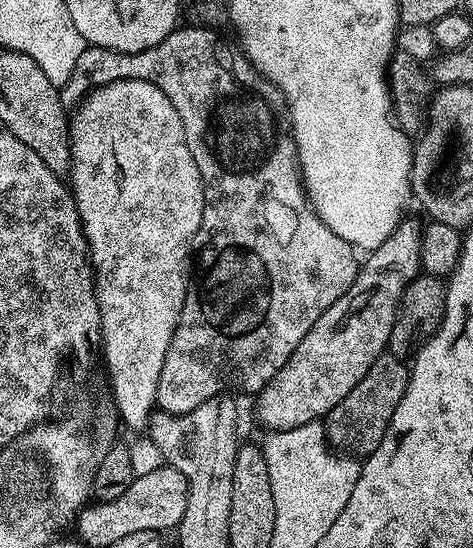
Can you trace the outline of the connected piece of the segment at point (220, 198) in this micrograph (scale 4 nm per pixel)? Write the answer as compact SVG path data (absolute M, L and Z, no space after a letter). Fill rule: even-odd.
M187 24L187 27L176 28L172 34L161 44L153 48L145 48L145 52L136 54L126 54L125 52L113 52L109 48L100 46L88 46L85 52L81 52L77 59L77 68L73 68L73 76L65 80L65 84L59 91L59 99L62 100L64 107L75 108L87 97L91 91L99 86L104 86L106 82L115 82L118 78L136 78L157 84L165 96L177 108L179 121L185 128L185 140L189 144L189 152L193 152L193 160L197 164L197 172L201 172L203 181L203 199L205 208L203 209L203 219L199 225L199 231L193 239L193 277L187 287L187 295L184 298L184 307L181 308L180 320L176 326L175 335L168 346L168 355L165 356L164 368L161 370L160 379L157 382L156 407L165 414L188 414L193 412L205 400L218 398L231 392L231 389L240 390L243 394L258 395L259 391L265 388L269 380L278 370L289 360L289 356L301 344L305 332L313 328L313 324L337 299L343 295L353 284L355 275L359 273L360 263L355 263L357 251L337 232L333 232L316 216L315 211L309 208L307 195L303 189L303 180L299 172L299 153L295 147L295 135L291 132L289 125L289 115L285 109L283 94L275 87L268 78L255 71L255 65L251 63L246 54L240 52L234 45L230 46L221 35L215 34L214 29L202 24ZM275 290L283 290L275 298Z

